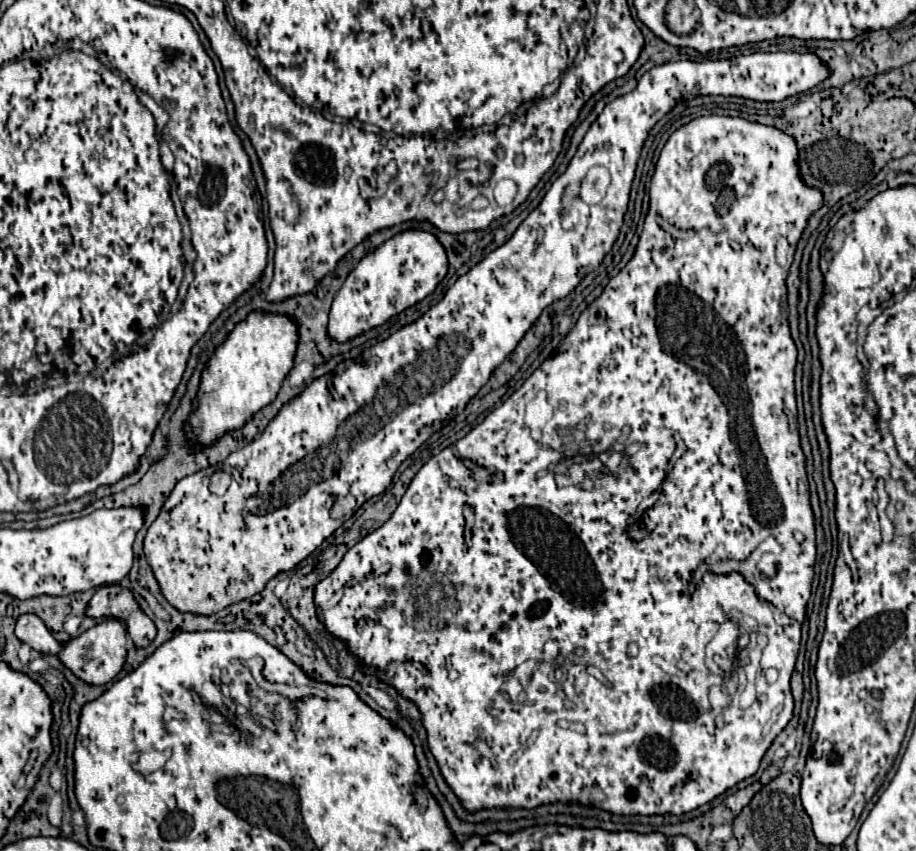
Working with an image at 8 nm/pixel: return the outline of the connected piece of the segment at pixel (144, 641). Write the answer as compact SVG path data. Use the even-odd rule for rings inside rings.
M145 617L145 621L129 621L127 619L127 629L131 631L131 639L133 639L135 647L147 647L157 635L155 625L149 617Z

